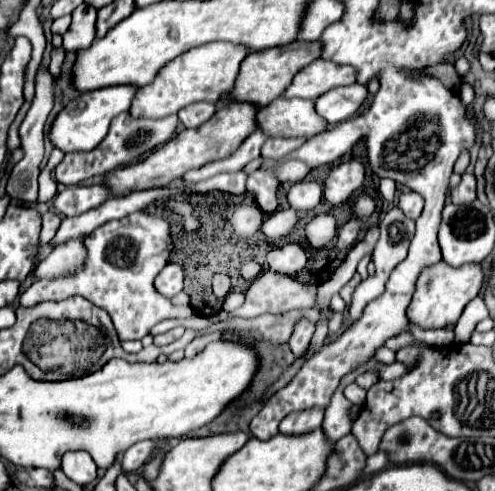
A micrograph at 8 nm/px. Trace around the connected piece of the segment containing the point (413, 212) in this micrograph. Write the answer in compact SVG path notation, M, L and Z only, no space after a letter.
M403 193L399 197L399 207L403 209L403 213L409 217L409 219L417 219L419 213L423 211L423 197L419 197L417 193Z

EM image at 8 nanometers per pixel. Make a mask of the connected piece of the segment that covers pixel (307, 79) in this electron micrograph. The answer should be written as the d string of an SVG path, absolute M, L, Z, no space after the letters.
M319 59L295 75L293 83L285 91L285 97L287 99L299 97L299 99L315 101L315 97L321 97L329 89L341 87L341 85L353 85L353 83L357 83L355 67Z

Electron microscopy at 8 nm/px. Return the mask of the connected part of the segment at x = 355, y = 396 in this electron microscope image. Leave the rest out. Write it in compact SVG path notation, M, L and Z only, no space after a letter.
M351 383L349 387L345 387L345 397L349 399L349 401L353 401L355 405L363 405L363 401L365 401L365 389L361 389L357 383Z

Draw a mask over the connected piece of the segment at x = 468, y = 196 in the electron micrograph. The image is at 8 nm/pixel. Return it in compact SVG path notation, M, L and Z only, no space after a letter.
M463 173L461 183L451 189L451 201L453 203L471 203L475 199L475 175Z

